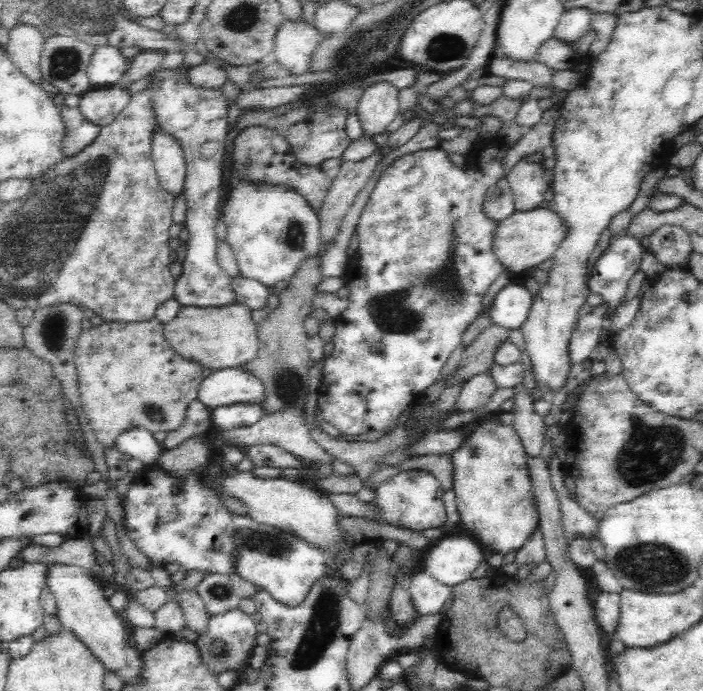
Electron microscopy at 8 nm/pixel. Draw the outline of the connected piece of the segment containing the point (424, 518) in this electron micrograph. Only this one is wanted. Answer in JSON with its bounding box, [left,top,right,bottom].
[372,470,447,531]

